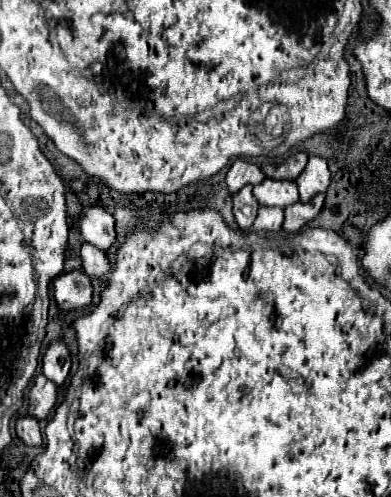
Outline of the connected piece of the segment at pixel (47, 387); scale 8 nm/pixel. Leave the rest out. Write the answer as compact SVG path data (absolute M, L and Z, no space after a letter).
M35 375L29 389L29 415L37 419L45 419L57 403L57 387L45 375Z

